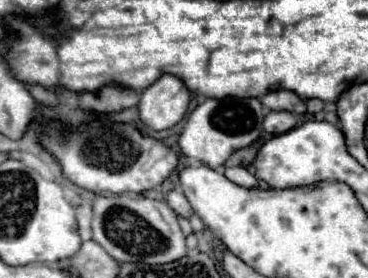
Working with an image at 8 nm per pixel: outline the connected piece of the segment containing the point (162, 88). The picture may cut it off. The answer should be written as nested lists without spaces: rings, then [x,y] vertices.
[[[163,75],[141,93],[139,117],[153,131],[163,131],[179,123],[189,107],[191,93],[181,79]]]

